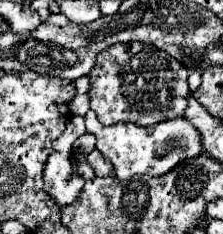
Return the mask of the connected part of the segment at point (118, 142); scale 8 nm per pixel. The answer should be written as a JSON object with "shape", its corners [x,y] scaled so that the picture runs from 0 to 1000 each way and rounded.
{"shape":[[[395,470],[386,504],[386,556],[413,564],[439,607],[430,632],[457,650],[466,675],[502,684],[520,761],[574,769],[601,744],[673,744],[673,752],[726,752],[789,701],[879,675],[879,547],[834,504],[771,504],[753,521],[709,521],[700,538],[610,538],[601,521],[529,521],[502,538],[466,538],[439,521],[430,487]]]}

